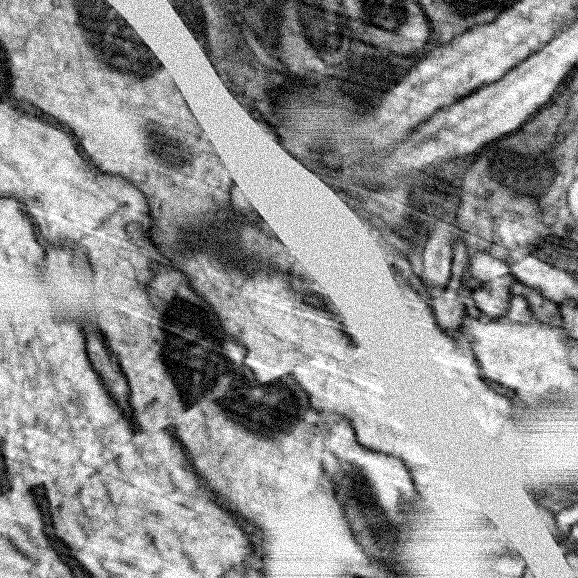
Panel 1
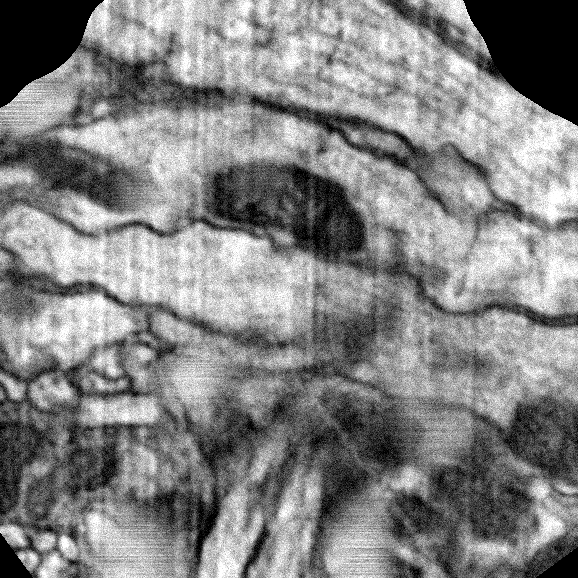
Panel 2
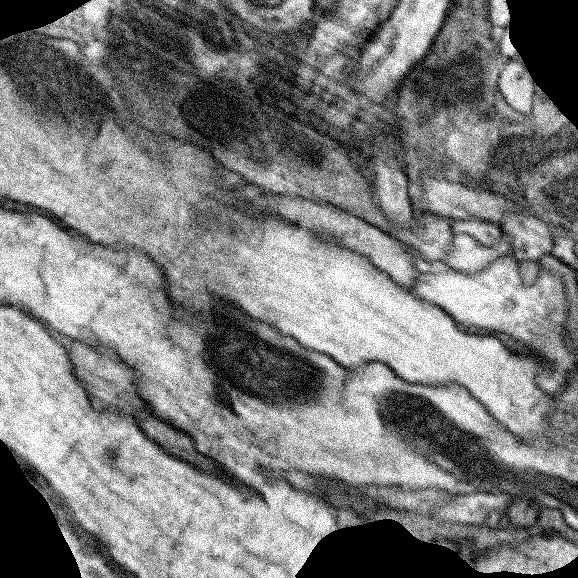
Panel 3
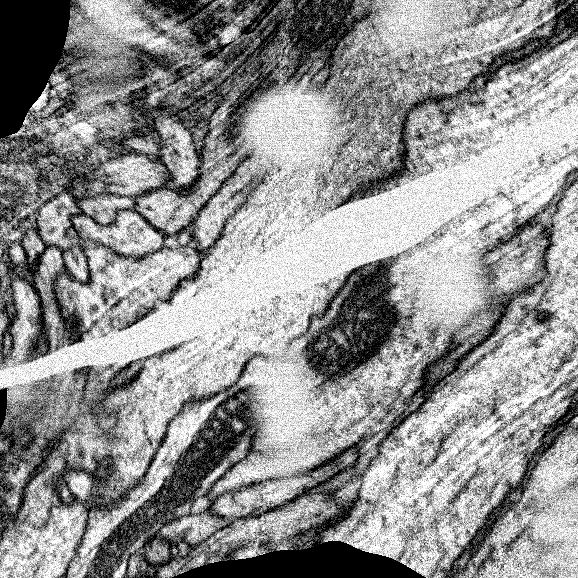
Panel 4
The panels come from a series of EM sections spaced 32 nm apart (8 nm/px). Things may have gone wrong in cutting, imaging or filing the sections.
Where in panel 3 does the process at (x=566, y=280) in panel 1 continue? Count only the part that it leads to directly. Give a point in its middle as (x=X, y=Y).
(x=441, y=196)

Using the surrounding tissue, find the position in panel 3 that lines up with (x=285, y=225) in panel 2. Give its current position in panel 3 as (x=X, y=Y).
(x=262, y=340)

